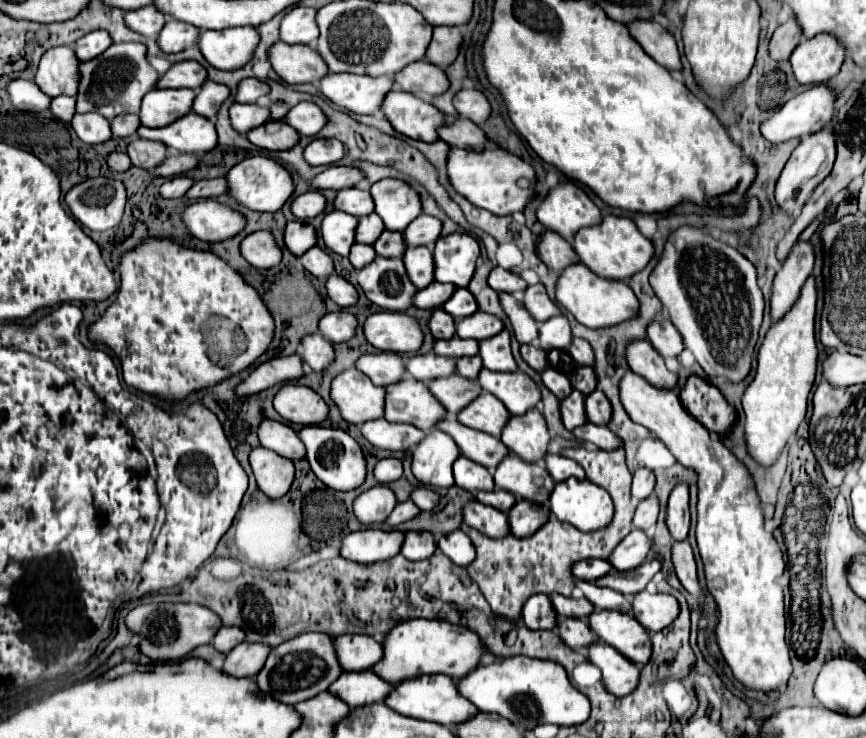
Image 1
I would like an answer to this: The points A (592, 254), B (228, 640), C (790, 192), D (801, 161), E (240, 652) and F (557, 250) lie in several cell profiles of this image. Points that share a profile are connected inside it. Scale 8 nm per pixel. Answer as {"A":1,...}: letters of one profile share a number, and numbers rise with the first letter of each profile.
{"A":1,"B":2,"C":3,"D":3,"E":4,"F":5}

